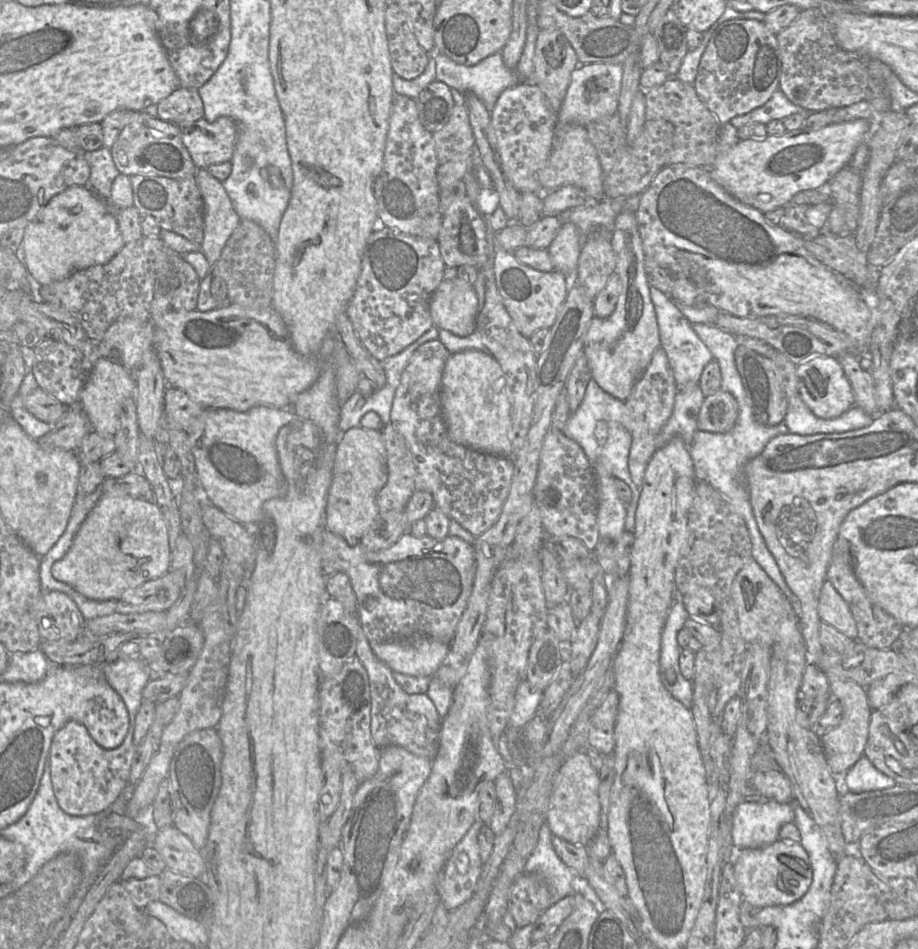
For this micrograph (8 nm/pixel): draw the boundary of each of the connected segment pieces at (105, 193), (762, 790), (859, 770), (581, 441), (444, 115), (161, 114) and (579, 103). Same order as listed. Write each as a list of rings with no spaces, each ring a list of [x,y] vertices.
[[[107,147],[83,153],[90,168],[89,186],[101,198],[110,200],[111,187],[120,174]]]
[[[779,770],[751,773],[749,784],[756,793],[779,803],[791,804],[795,802],[792,786],[788,778]]]
[[[862,756],[843,776],[844,783],[853,793],[880,790],[895,786],[897,782],[880,772],[872,762]]]
[[[591,380],[587,386],[583,401],[577,411],[567,420],[563,433],[582,447],[591,462],[600,462],[612,476],[624,481],[630,487],[633,496],[632,502],[626,506],[627,515],[624,532],[632,532],[640,497],[640,488],[633,482],[628,468],[632,435],[622,423],[625,414],[625,402],[608,394],[594,380]]]
[[[437,80],[426,86],[415,101],[419,120],[424,129],[431,134],[447,124],[455,105],[451,88]]]
[[[179,88],[156,105],[157,117],[186,128],[204,117],[203,101],[198,89]]]
[[[611,63],[580,64],[571,73],[570,83],[557,112],[557,122],[586,126],[592,121],[615,114],[621,92],[623,65]]]

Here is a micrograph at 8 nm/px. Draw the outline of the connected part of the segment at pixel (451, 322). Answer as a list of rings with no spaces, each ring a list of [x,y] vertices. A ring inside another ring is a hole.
[[[456,278],[443,280],[429,302],[429,313],[435,327],[460,337],[476,331],[479,310],[474,286]]]

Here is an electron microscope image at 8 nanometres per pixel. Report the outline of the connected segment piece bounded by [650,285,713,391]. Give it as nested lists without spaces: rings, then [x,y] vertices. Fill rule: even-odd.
[[[651,285],[650,294],[655,308],[661,347],[673,370],[677,391],[680,388],[698,383],[704,368],[713,360],[712,353],[695,333],[689,320],[667,294]]]

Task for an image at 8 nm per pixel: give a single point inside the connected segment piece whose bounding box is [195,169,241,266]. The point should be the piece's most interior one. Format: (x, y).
(220, 218)

